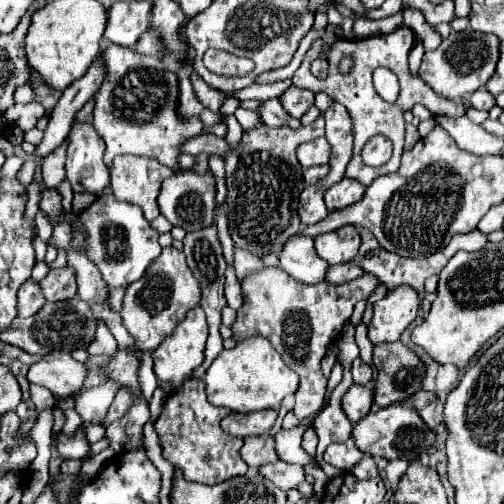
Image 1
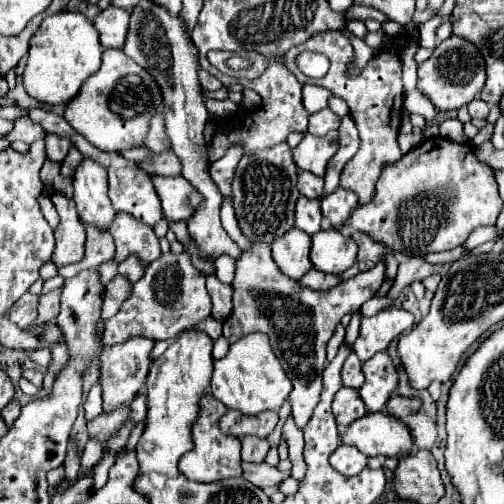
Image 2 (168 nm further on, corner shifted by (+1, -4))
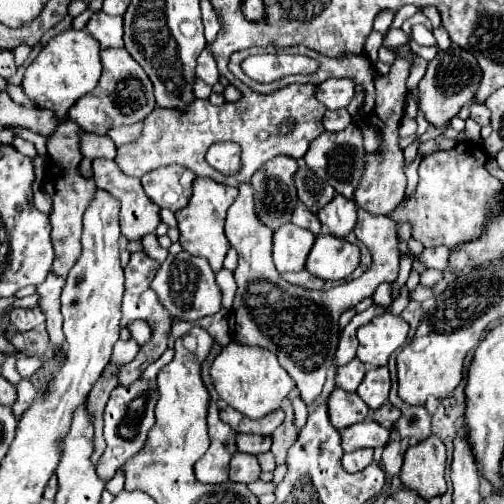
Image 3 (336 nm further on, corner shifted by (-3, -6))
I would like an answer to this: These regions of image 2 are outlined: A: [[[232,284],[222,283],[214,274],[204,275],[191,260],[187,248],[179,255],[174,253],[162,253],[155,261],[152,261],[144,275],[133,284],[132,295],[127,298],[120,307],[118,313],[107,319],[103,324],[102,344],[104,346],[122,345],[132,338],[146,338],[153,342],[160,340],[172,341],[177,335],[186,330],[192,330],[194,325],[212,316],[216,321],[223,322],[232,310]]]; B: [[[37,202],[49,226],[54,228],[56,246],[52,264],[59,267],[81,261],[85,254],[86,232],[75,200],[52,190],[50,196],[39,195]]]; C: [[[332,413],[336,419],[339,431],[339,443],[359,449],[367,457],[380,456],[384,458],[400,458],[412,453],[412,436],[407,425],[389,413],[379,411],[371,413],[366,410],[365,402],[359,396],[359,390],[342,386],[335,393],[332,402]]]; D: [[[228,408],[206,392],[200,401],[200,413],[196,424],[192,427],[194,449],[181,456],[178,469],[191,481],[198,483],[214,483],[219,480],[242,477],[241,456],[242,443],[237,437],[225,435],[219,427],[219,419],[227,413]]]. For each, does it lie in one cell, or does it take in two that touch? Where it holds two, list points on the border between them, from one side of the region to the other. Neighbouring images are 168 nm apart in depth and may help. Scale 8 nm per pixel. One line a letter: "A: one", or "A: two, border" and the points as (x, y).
A: two, border (206, 276), (205, 287), (210, 294), (211, 315)
B: two, border (50, 196), (49, 199), (56, 209), (59, 218), (56, 228)
C: two, border (367, 411), (363, 416), (353, 420), (341, 431)
D: one

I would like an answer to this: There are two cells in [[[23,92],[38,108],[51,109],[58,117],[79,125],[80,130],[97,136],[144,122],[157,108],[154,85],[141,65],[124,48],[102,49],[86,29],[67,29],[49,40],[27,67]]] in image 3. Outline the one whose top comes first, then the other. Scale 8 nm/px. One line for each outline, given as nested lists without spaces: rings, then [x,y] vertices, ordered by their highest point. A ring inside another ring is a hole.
[[[70,28],[55,35],[27,67],[22,82],[24,94],[38,108],[51,109],[58,117],[67,118],[77,99],[97,86],[103,71],[101,50],[100,43],[86,29]]]
[[[102,49],[100,57],[103,71],[97,86],[77,99],[69,108],[67,119],[77,123],[80,130],[97,136],[108,136],[112,129],[144,122],[146,116],[158,106],[154,97],[153,82],[126,49]]]

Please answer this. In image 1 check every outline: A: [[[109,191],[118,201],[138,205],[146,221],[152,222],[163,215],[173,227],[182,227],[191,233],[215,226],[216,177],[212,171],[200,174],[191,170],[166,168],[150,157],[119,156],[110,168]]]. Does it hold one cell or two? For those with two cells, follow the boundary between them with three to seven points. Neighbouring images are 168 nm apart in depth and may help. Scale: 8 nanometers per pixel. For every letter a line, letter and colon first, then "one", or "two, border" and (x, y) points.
A: two, border (176, 171), (168, 176), (160, 185), (156, 201), (158, 211), (161, 214)

